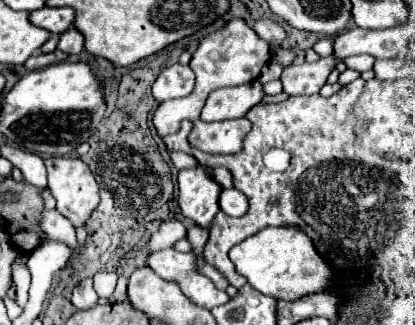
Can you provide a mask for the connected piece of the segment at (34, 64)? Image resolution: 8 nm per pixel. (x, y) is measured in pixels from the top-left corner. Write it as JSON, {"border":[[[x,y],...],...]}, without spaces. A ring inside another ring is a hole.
{"border":[[[36,53],[36,55],[32,55],[24,65],[28,67],[28,69],[40,69],[40,67],[46,67],[46,65],[52,65],[52,63],[56,63],[58,61],[58,57],[56,57],[56,53]]]}

